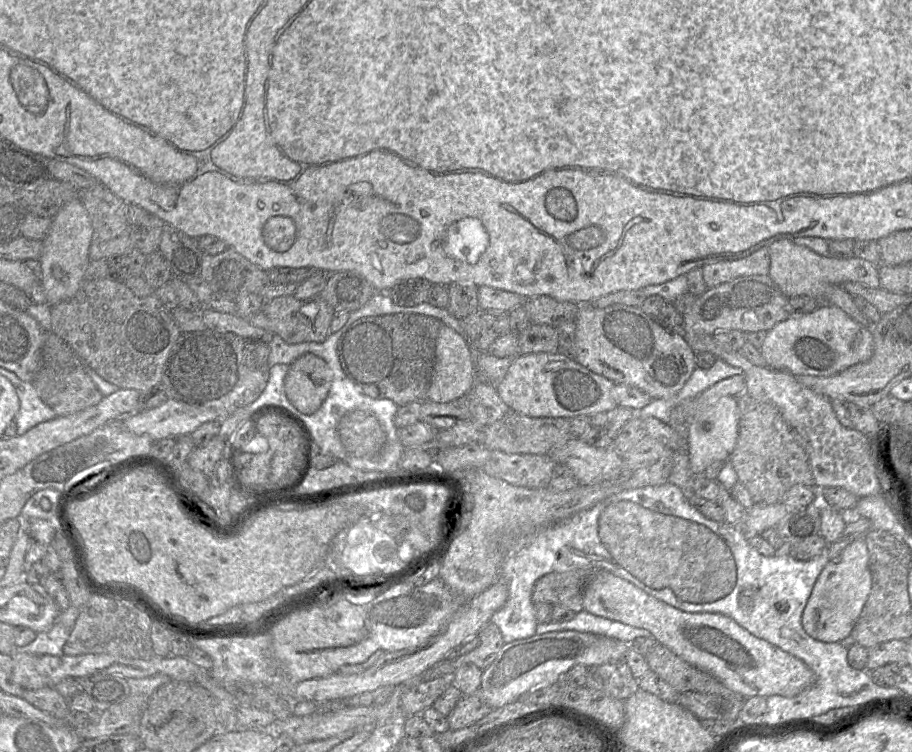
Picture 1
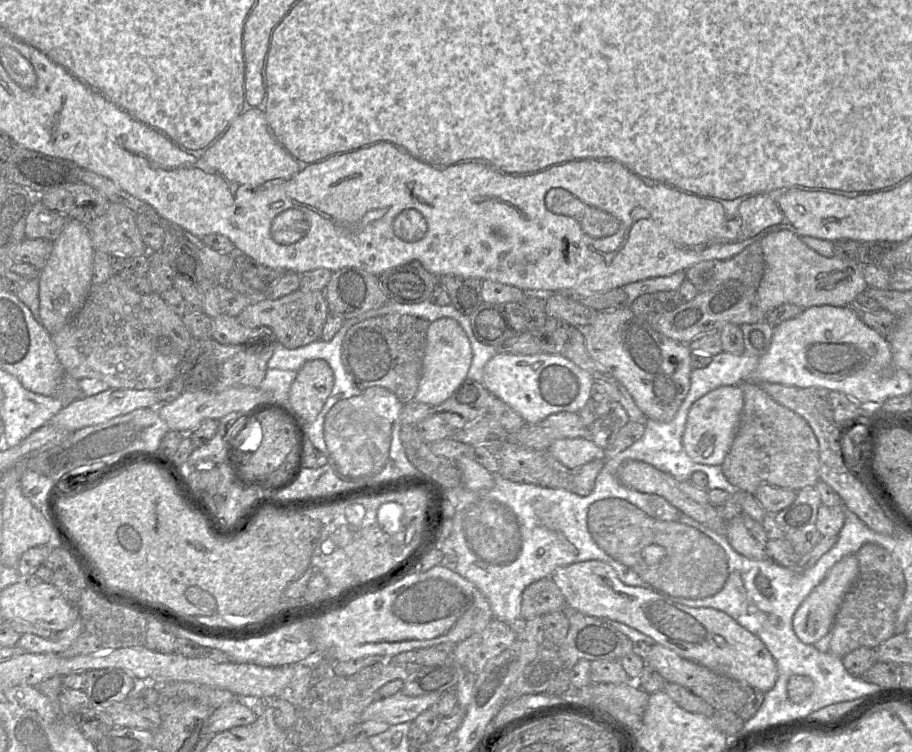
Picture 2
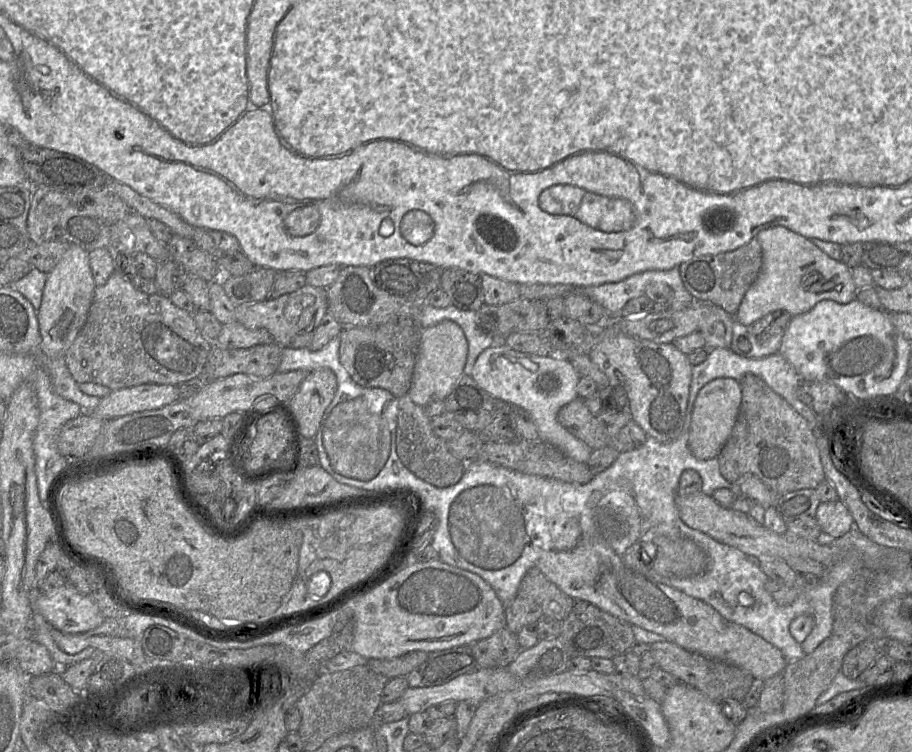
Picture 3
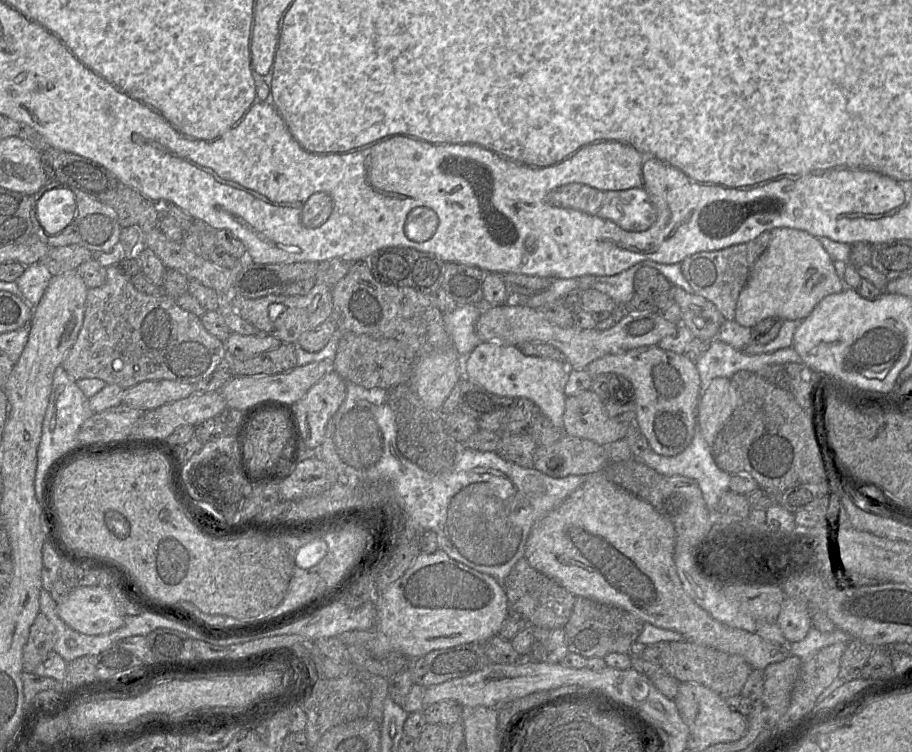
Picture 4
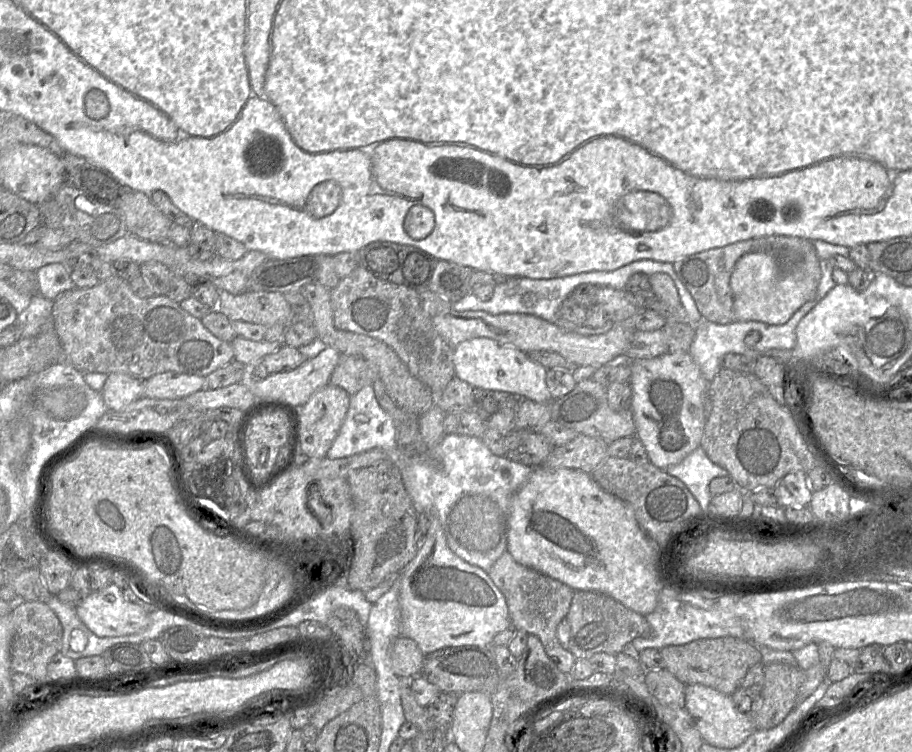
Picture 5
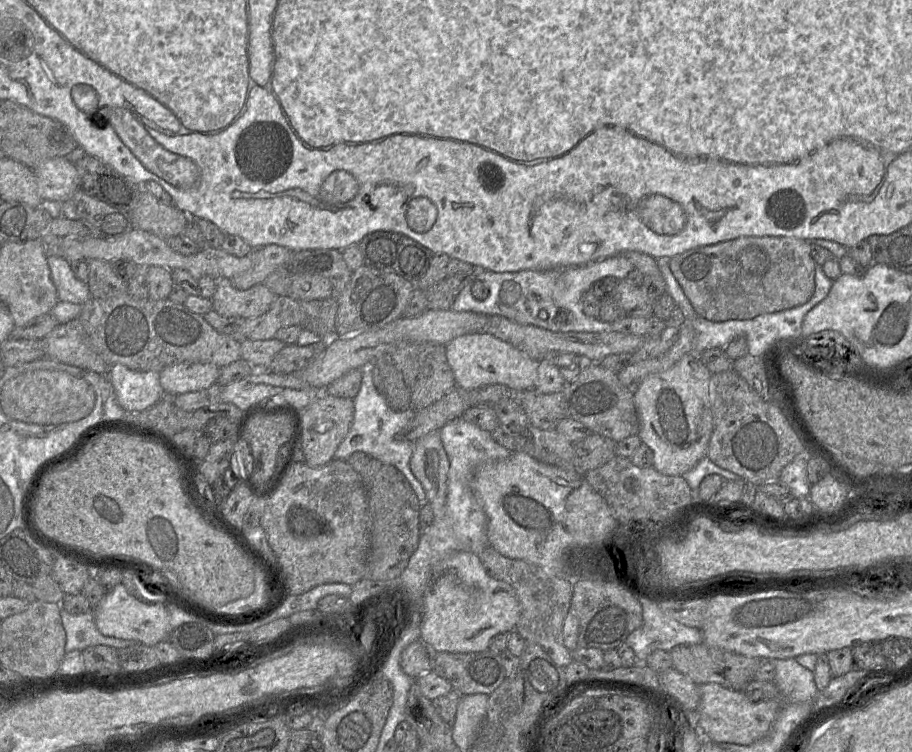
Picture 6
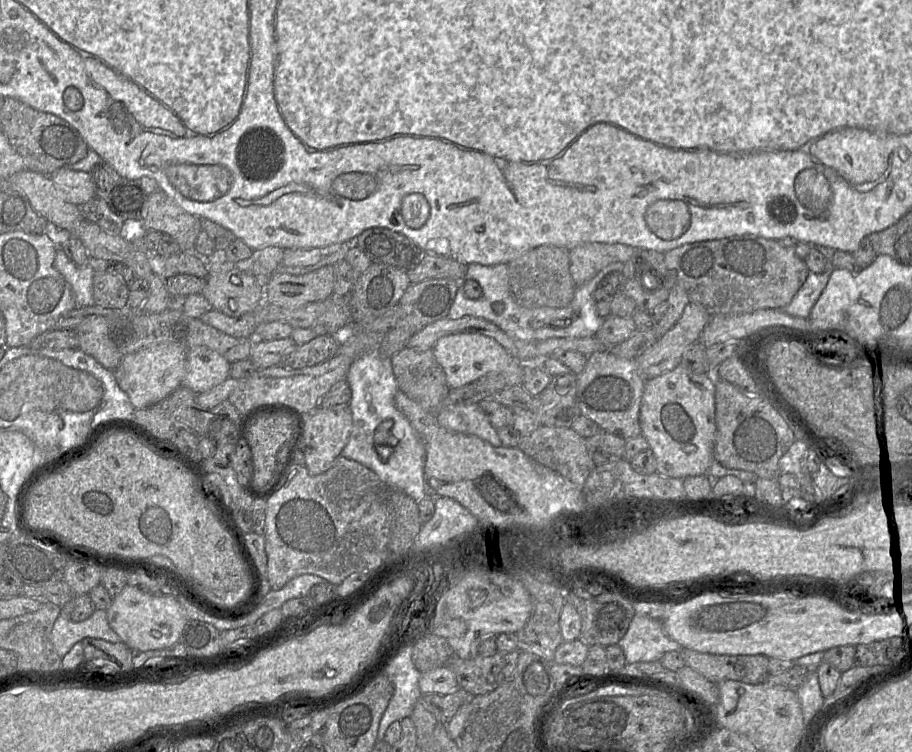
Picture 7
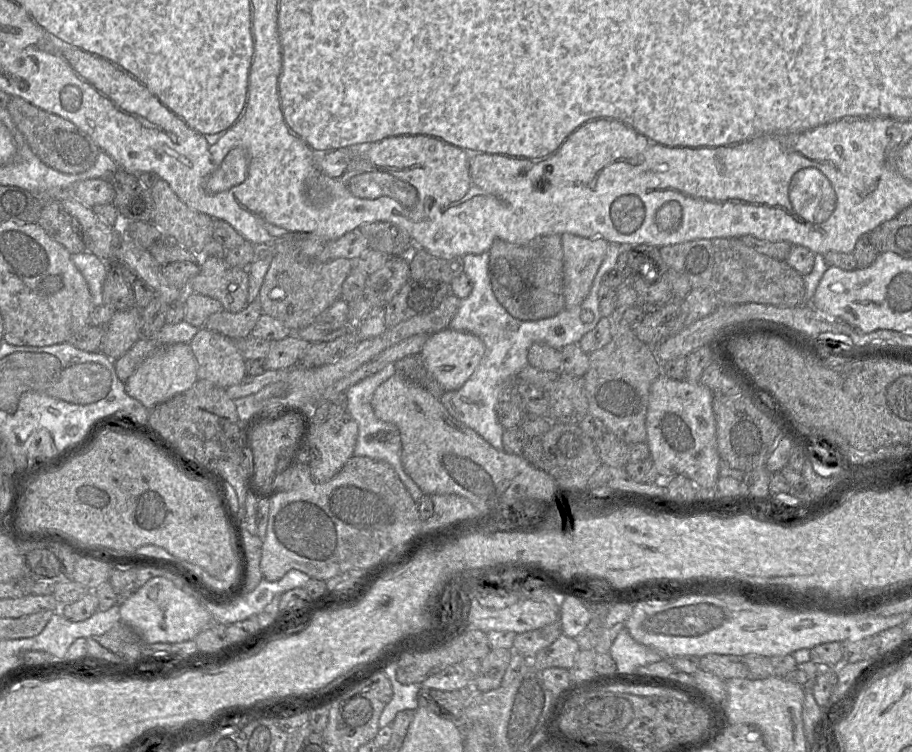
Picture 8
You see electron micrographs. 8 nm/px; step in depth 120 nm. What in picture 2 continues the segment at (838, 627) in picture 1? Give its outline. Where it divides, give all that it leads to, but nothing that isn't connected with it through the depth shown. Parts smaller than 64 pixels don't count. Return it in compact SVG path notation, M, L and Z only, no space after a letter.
M856 554L846 555L833 565L822 582L805 598L792 620L795 634L804 644L813 645L829 633L844 596L854 586L858 575L859 563Z

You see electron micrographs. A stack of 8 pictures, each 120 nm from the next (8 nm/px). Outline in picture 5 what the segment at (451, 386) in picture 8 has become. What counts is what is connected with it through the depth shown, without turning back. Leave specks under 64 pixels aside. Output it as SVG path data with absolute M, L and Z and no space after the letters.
M478 337L459 343L454 347L453 363L455 376L473 388L509 392L539 403L553 400L546 384L547 368L530 359L527 353L494 339Z

